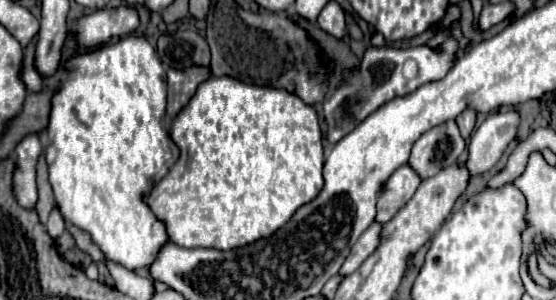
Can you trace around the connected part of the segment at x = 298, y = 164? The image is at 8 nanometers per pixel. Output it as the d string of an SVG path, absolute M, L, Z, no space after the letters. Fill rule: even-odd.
M208 77L206 81L202 81L196 87L196 91L190 97L190 101L174 117L172 127L170 127L170 137L178 145L180 157L170 167L168 175L162 177L160 181L156 181L152 185L152 189L144 195L144 203L152 209L152 213L156 215L156 219L166 225L168 239L172 243L180 245L180 247L214 247L214 249L228 251L228 249L234 249L234 247L244 247L248 243L254 243L254 241L258 241L262 237L268 237L276 229L280 229L294 215L294 211L298 207L302 207L304 203L310 203L320 193L320 189L324 185L324 179L322 179L322 163L324 163L322 135L320 135L316 111L312 107L308 107L300 97L288 95L288 91L246 85L246 83L242 83L238 79L232 79L232 77Z

